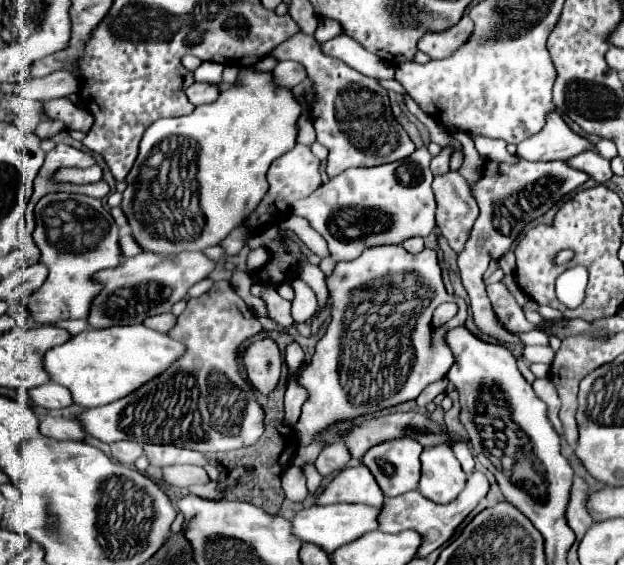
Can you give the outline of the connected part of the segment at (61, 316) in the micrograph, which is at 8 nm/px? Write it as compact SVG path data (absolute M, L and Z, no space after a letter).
M73 192L45 194L35 206L35 224L37 226L35 226L33 238L41 250L41 262L49 268L49 276L47 276L45 284L39 288L39 292L33 292L25 300L29 316L39 324L57 324L57 322L69 320L69 318L87 318L91 300L101 290L101 284L93 282L91 276L103 268L113 268L115 264L121 264L125 260L119 250L117 224L113 222L111 214L103 208L99 198L91 198L85 194L73 194Z

